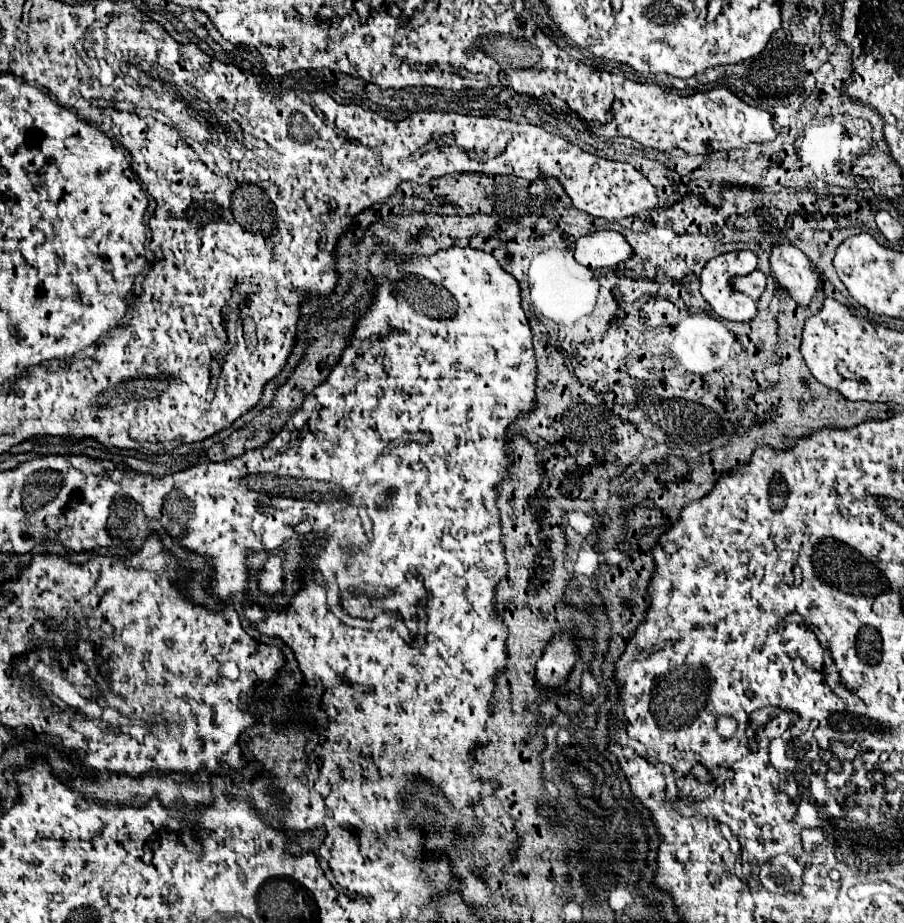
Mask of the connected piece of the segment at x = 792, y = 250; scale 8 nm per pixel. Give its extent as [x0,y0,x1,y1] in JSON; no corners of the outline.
[771,244,819,306]

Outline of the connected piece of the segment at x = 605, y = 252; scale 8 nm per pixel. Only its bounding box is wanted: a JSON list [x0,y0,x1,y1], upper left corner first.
[575,230,631,268]

